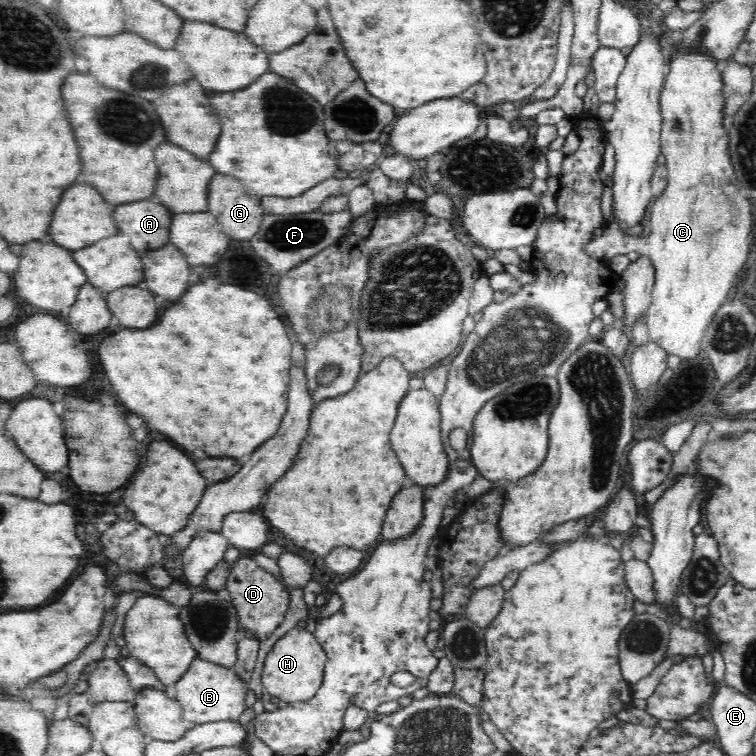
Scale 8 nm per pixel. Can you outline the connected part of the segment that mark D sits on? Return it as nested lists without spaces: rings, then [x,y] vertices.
[[[239,558],[232,564],[225,588],[230,593],[232,604],[236,609],[239,627],[246,629],[246,633],[252,639],[256,639],[258,642],[268,640],[272,633],[284,622],[290,606],[290,588],[280,578],[258,566],[253,558]]]

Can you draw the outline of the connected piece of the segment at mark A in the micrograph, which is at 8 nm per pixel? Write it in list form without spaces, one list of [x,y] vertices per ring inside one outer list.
[[[149,199],[131,201],[121,205],[115,205],[112,212],[115,223],[120,232],[130,237],[131,246],[137,251],[153,251],[170,243],[171,212],[164,205],[156,204]]]

